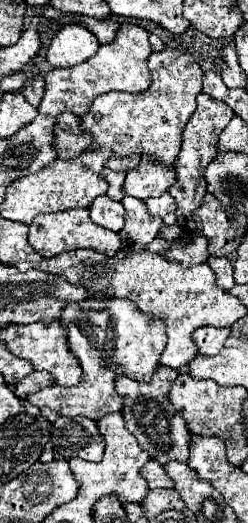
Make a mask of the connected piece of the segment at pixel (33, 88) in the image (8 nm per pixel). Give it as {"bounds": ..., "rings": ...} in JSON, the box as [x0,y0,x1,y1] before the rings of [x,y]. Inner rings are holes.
{"bounds":[23,74,45,106],"rings":[[[41,74],[33,76],[25,86],[23,86],[23,96],[33,104],[39,106],[45,93],[45,80]]]}

